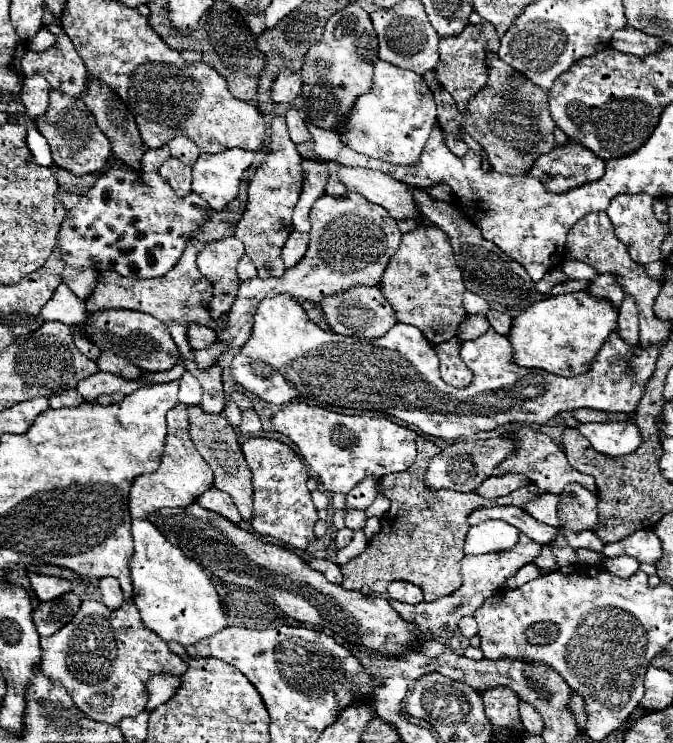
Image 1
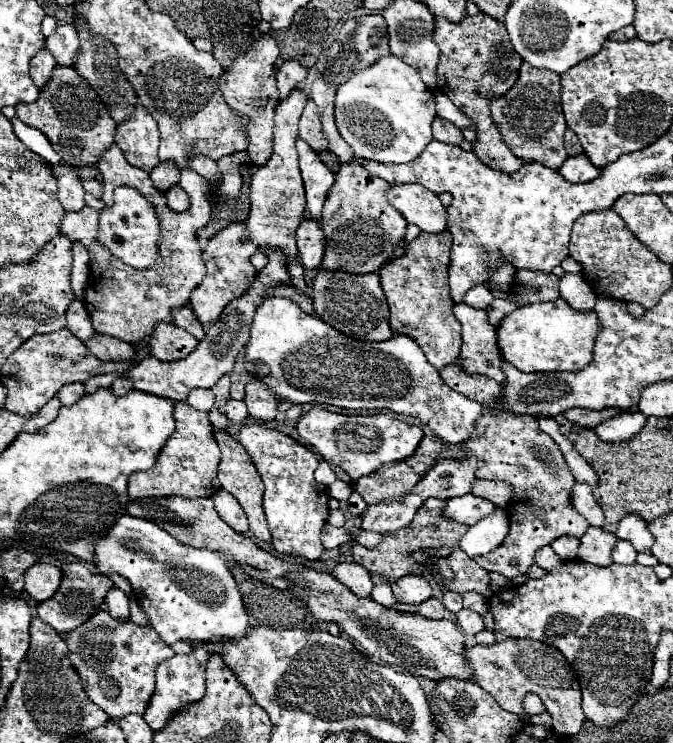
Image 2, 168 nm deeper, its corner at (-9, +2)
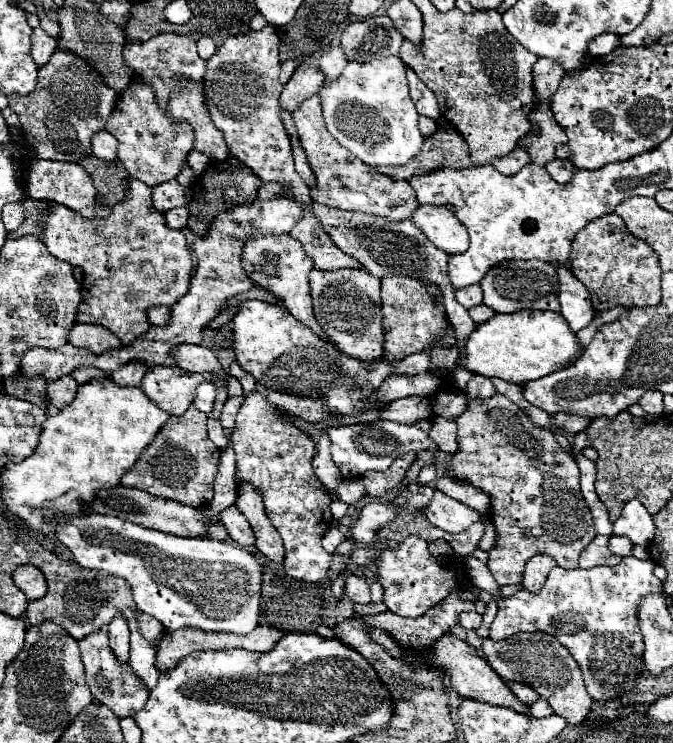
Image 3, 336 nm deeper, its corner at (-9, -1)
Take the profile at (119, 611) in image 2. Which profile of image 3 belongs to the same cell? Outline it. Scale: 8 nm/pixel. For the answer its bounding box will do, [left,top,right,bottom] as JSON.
[107,613,129,661]

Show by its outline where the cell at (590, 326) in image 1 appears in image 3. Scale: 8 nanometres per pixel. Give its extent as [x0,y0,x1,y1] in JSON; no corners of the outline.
[459,309,583,385]

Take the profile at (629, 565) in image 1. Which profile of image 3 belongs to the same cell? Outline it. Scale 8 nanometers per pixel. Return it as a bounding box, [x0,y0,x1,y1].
[609,535,633,557]

